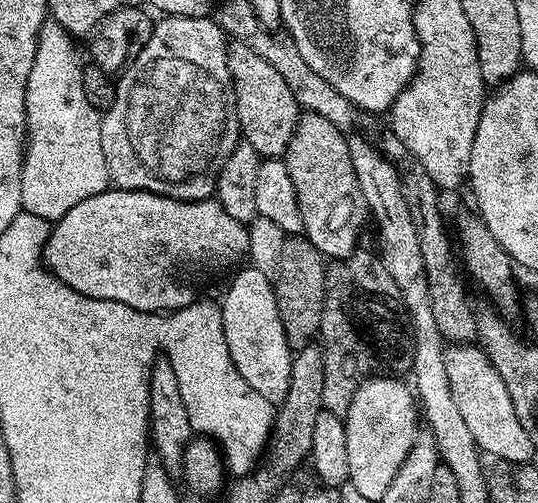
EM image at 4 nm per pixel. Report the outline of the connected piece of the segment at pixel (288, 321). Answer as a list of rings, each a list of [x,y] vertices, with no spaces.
[[[303,236],[285,237],[282,244],[282,261],[278,264],[278,272],[274,279],[276,303],[282,320],[282,328],[286,332],[286,340],[293,351],[313,345],[320,333],[320,321],[324,311],[324,271],[326,259],[324,255],[310,244]]]

